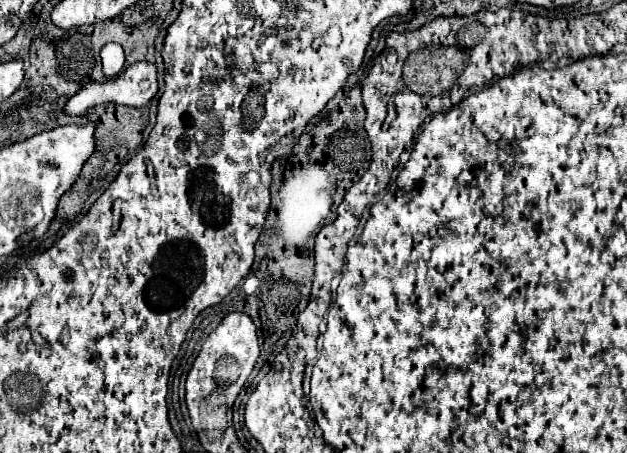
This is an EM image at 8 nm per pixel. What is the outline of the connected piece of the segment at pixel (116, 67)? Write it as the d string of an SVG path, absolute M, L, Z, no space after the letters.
M107 43L101 49L101 61L103 61L103 73L111 79L117 77L123 71L123 63L125 63L125 53L123 47L117 43Z

